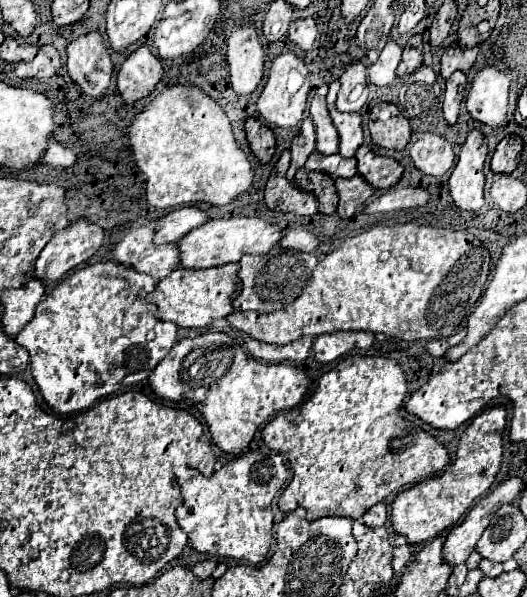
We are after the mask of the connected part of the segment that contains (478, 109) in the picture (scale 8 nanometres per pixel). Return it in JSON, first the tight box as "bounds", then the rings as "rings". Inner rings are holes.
{"bounds":[465,66,509,128],"rings":[[[487,66],[477,72],[465,106],[473,120],[491,128],[501,128],[507,116],[507,100],[509,78],[503,72],[497,72],[495,68]]]}

